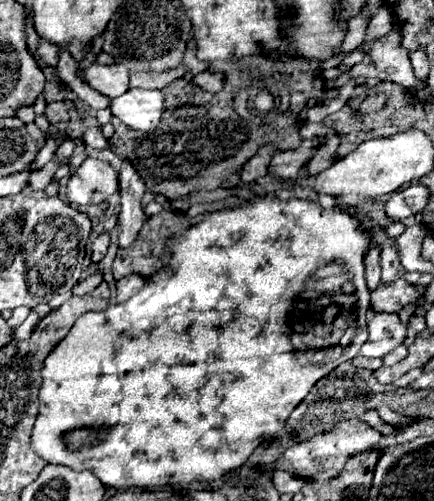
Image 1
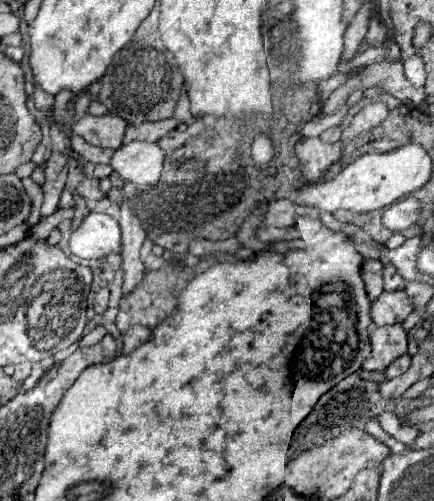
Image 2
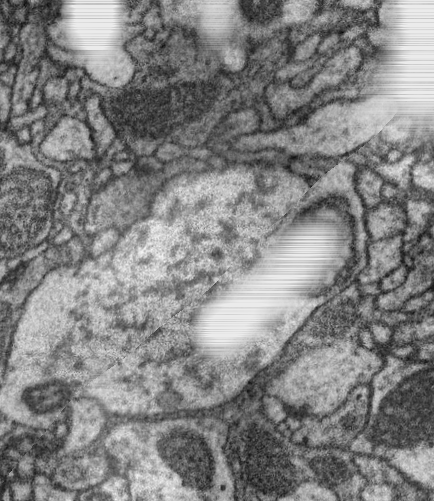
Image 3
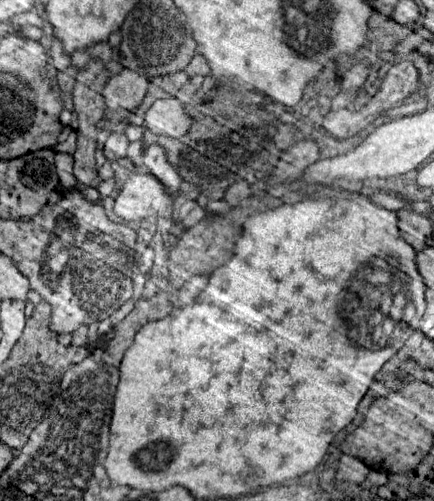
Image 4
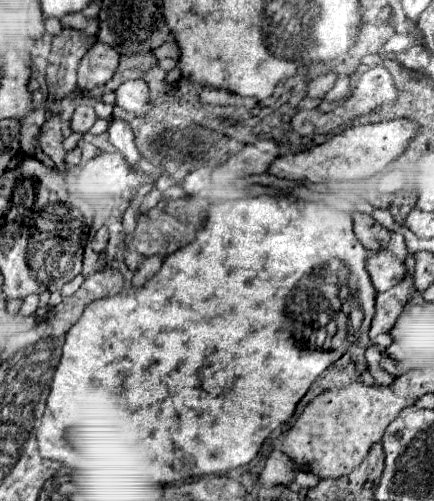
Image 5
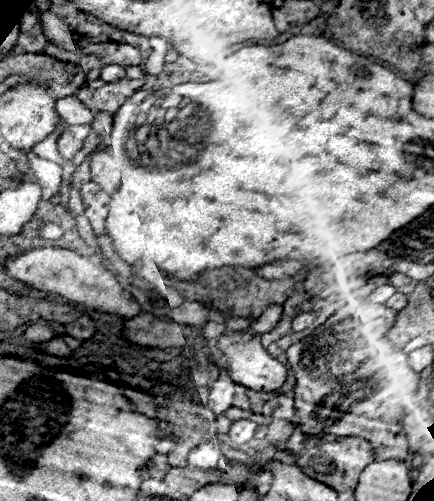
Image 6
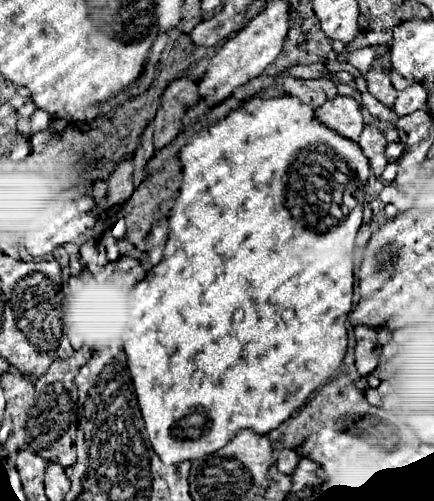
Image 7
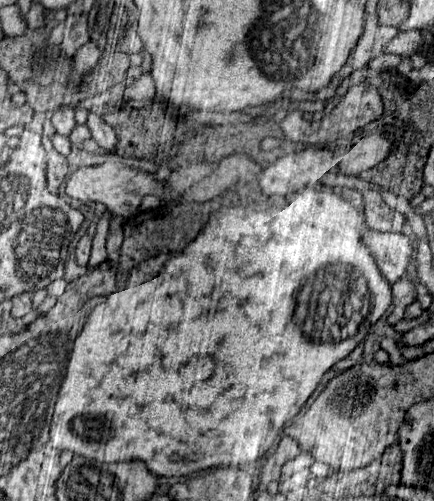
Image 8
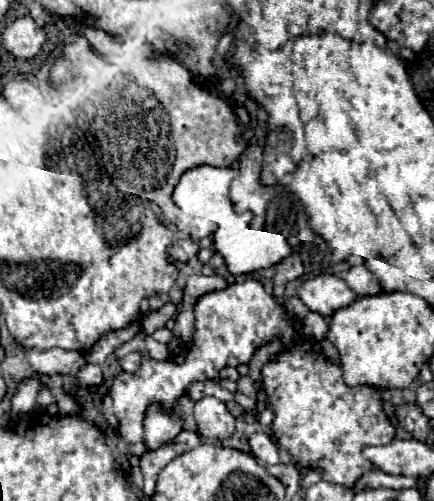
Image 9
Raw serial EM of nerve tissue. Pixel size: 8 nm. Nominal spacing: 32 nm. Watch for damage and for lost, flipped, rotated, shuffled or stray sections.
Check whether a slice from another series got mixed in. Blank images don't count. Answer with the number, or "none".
9

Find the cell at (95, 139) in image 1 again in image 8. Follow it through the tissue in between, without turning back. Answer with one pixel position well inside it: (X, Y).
(64, 120)

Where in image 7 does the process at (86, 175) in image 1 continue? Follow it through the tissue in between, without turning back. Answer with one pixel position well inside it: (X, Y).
(58, 223)

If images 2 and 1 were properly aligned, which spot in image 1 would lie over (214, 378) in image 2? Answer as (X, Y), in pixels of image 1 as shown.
(211, 327)

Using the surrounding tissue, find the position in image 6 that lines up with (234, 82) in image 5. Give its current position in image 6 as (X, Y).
(115, 403)

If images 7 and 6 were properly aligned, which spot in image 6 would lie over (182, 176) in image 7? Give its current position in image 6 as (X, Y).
(204, 266)

